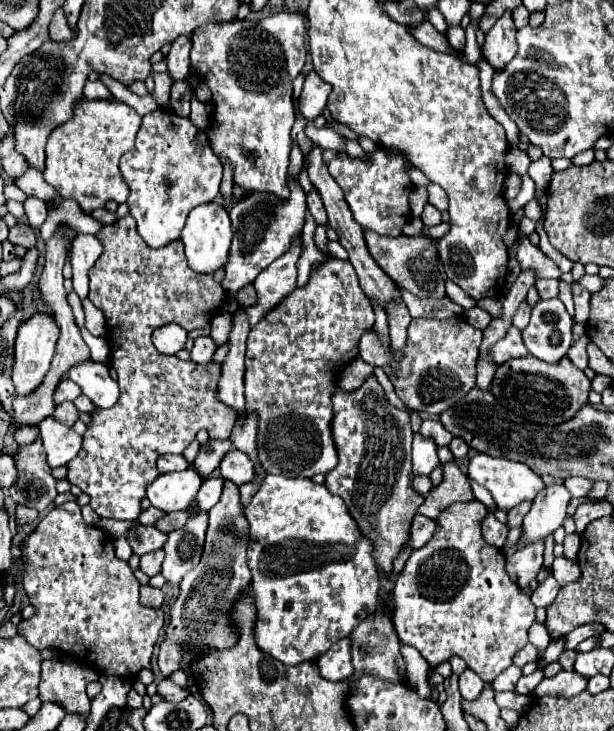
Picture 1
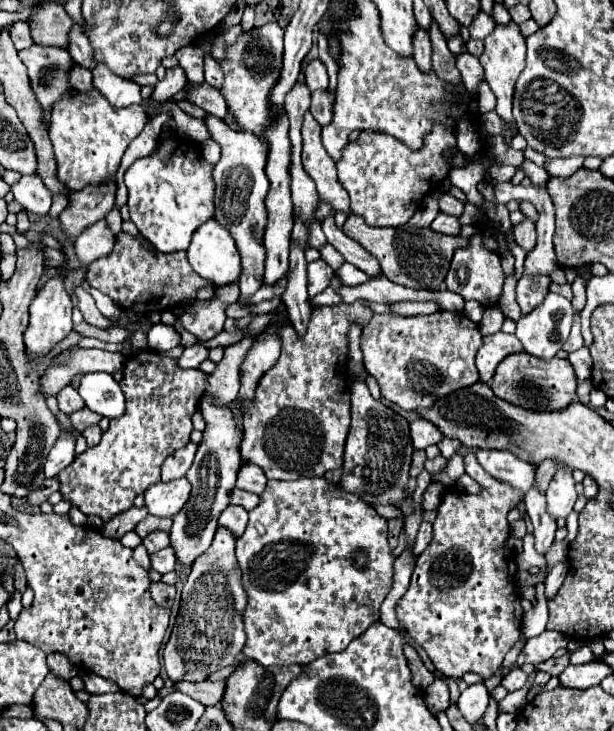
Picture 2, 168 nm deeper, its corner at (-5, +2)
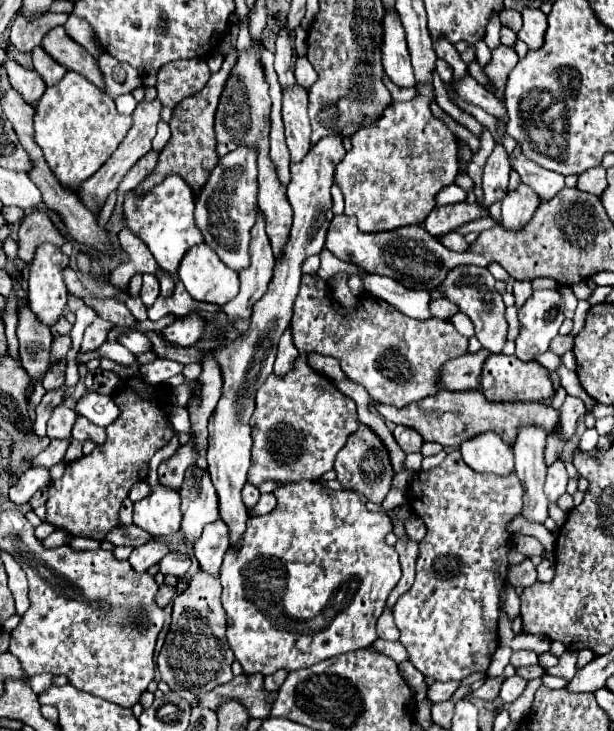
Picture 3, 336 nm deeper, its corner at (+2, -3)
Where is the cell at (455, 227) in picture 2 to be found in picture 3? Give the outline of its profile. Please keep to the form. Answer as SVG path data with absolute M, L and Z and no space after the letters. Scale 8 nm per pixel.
M447 232L447 234L443 234L443 236L439 236L439 242L445 246L445 248L449 248L449 250L455 250L455 252L461 252L461 250L467 250L467 242L465 242L465 238L459 234L459 232Z

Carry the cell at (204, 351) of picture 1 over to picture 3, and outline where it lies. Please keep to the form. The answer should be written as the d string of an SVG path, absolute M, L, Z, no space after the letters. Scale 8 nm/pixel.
M157 358L155 362L141 366L141 376L143 376L145 382L163 384L163 382L167 382L171 376L181 374L183 368L185 368L185 366L183 366L181 362L167 360L167 358Z

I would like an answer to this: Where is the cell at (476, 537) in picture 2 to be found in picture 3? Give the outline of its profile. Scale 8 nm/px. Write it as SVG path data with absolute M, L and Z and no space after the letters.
M453 450L439 468L429 474L415 474L409 486L409 504L415 514L423 518L427 536L419 544L415 582L393 606L393 618L401 632L399 640L407 648L411 664L439 682L463 680L469 674L485 672L499 646L495 622L499 618L499 594L507 578L507 552L511 548L511 538L505 526L523 508L523 486L515 474L495 476L471 470L463 462L459 450Z

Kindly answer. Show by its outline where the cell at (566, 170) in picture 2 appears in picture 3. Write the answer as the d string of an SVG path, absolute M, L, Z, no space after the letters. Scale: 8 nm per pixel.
M523 154L517 160L511 158L511 166L513 166L513 170L519 172L521 180L539 194L541 202L551 200L565 186L565 176L563 174L555 174L555 172L523 158Z

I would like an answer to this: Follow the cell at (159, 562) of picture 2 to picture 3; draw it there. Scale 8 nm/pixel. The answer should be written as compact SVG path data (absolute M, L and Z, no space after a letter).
M169 552L161 562L159 562L159 572L161 574L173 574L173 576L183 576L191 566L191 560L187 554L181 552Z

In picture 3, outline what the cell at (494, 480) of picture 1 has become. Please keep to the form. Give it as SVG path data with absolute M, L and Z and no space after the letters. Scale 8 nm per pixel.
M487 432L479 438L471 438L471 442L465 442L459 450L467 466L471 466L475 472L497 476L509 476L515 472L513 450L497 434Z

